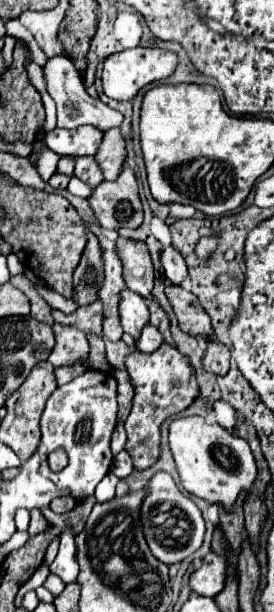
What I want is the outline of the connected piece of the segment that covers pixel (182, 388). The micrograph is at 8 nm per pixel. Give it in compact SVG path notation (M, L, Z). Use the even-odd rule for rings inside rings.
M163 343L155 352L147 354L136 349L125 359L126 371L130 375L134 387L134 403L128 419L124 421L126 427L126 449L132 455L132 463L136 469L150 467L160 455L160 423L182 409L186 409L198 397L198 383L194 377L194 367L186 355L182 355L175 347ZM176 373L184 373L184 379L176 387L166 387L166 379Z

